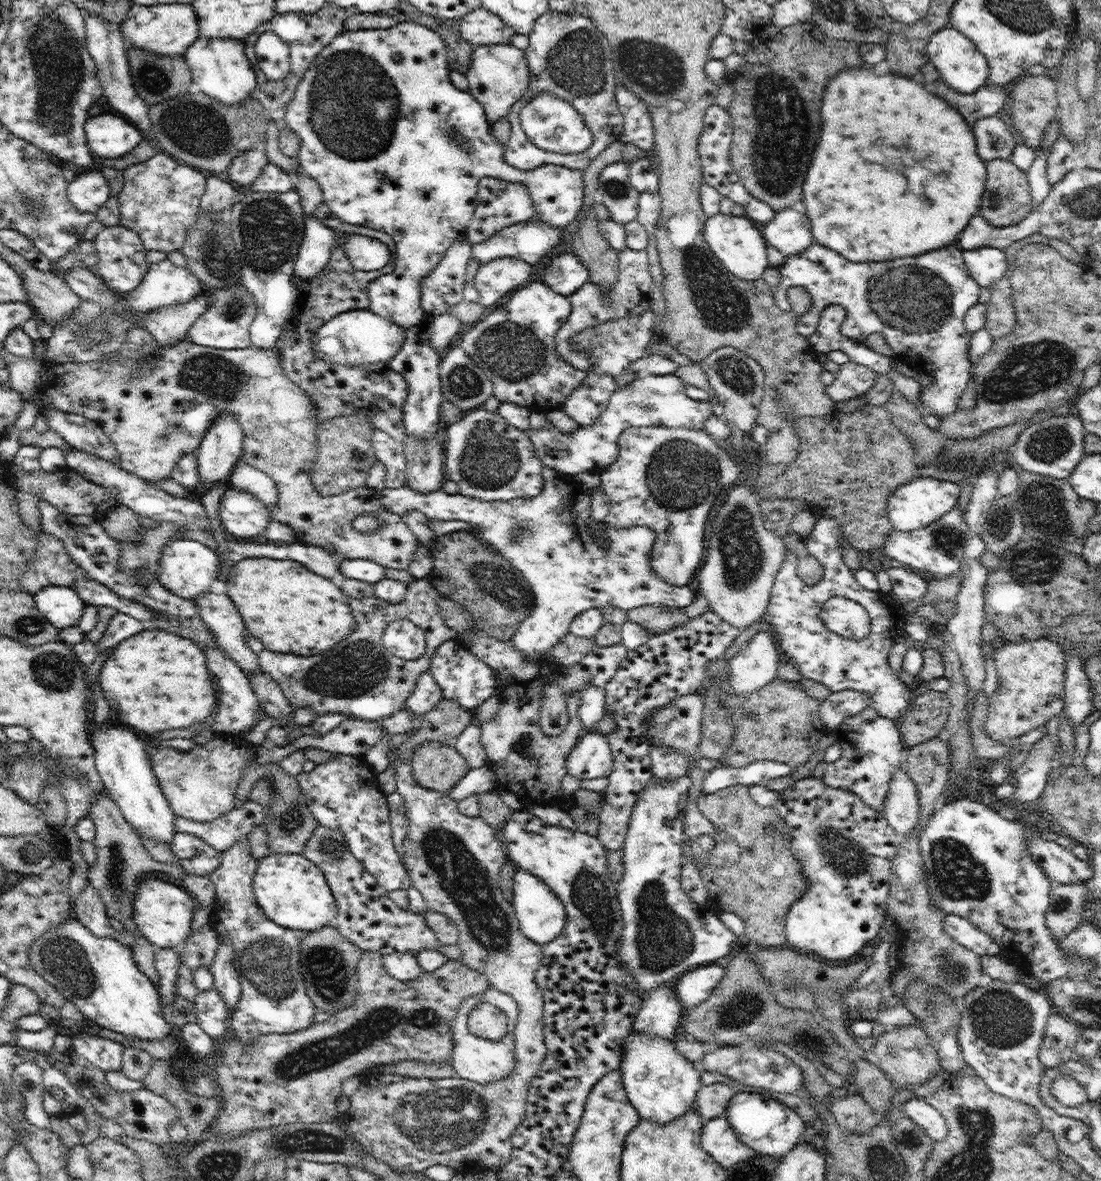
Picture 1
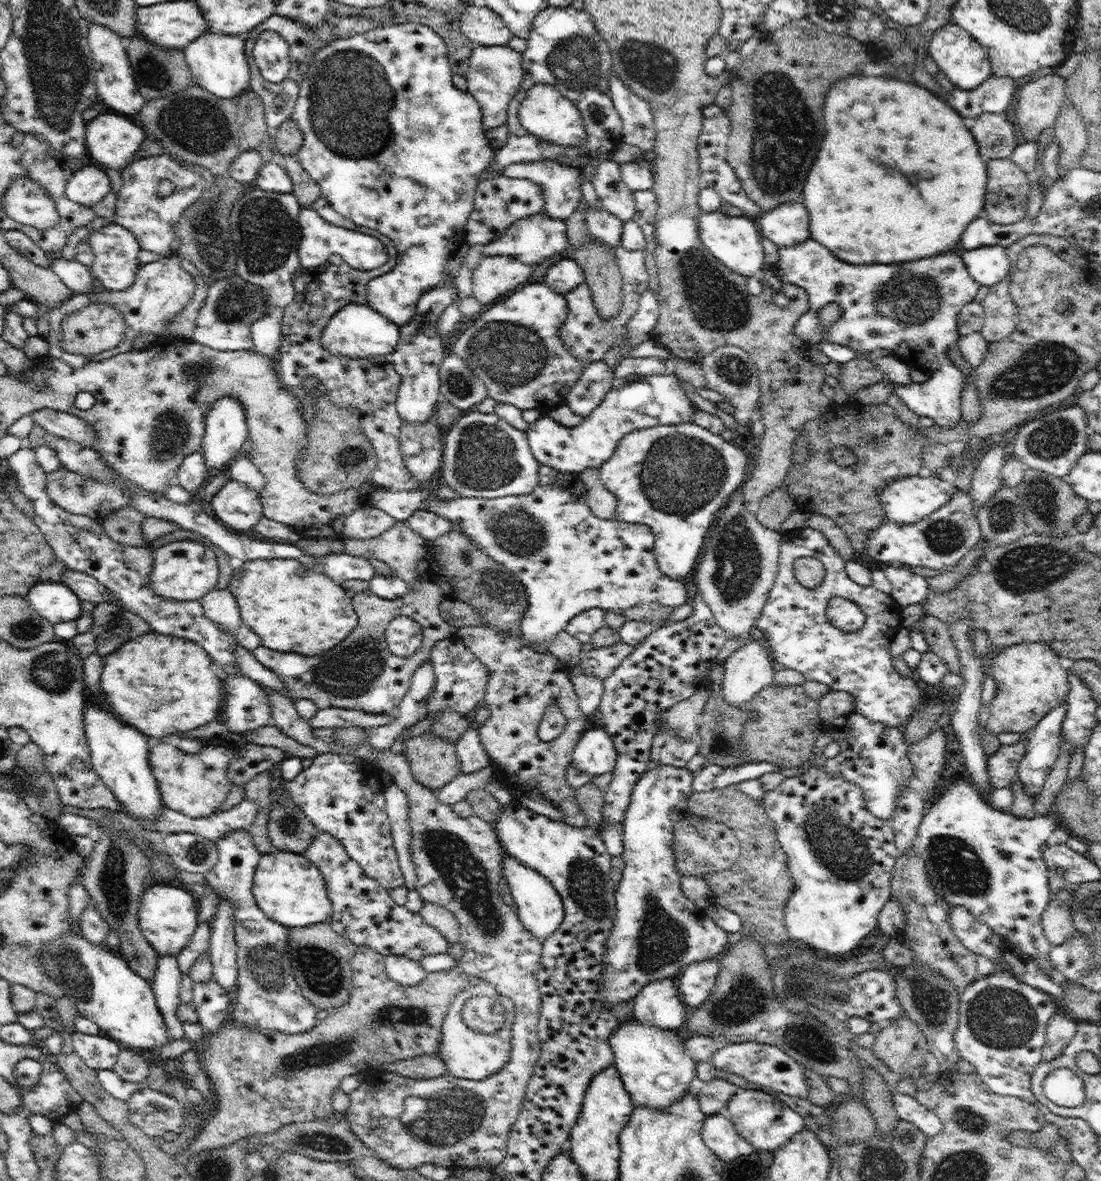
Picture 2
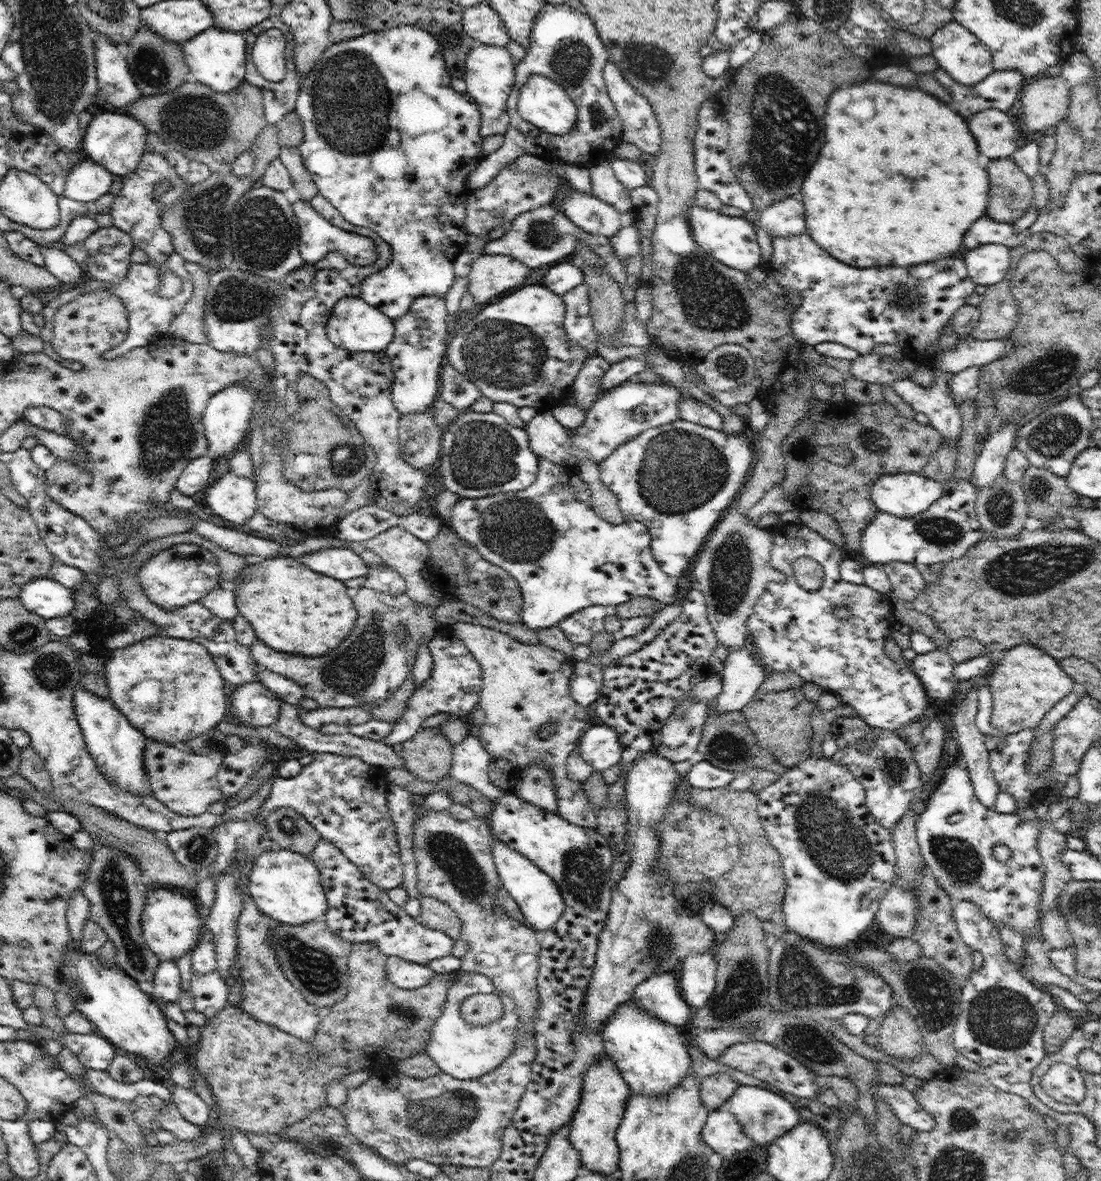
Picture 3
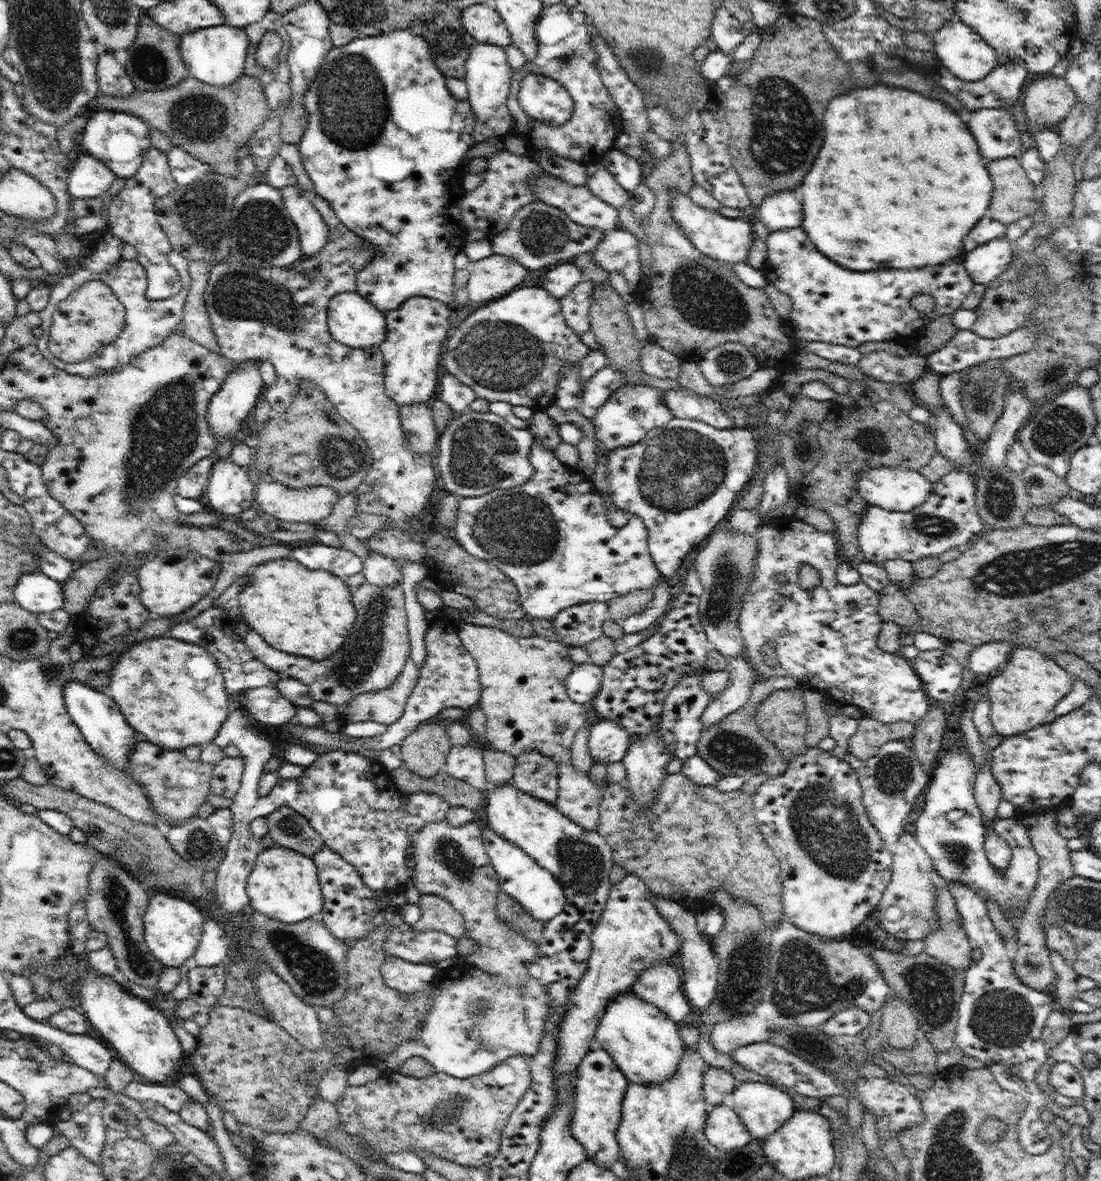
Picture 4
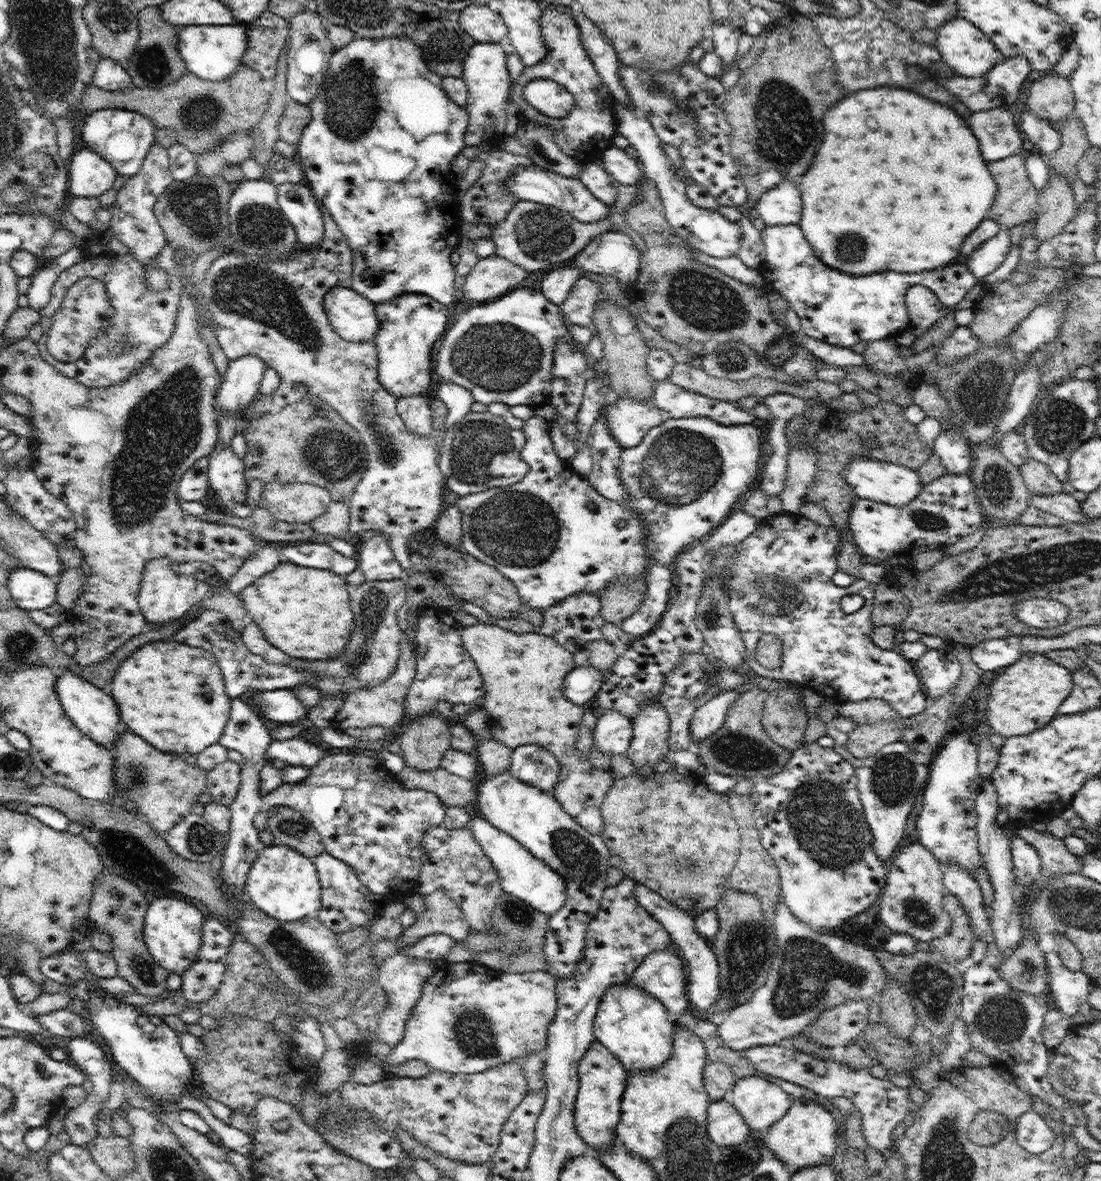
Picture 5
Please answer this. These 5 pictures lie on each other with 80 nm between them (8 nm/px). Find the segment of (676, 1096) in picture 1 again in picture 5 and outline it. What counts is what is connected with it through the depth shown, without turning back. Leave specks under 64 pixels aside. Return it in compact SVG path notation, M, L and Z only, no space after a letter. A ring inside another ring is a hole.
M613 984L606 989L594 1017L595 1040L621 1062L627 1072L653 1070L670 1060L675 1023L663 1002L635 984Z

